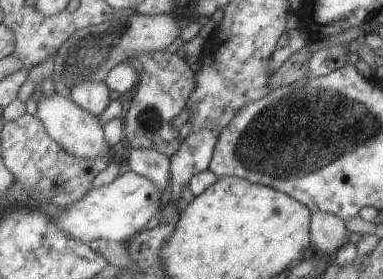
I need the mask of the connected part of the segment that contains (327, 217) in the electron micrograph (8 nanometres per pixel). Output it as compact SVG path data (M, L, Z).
M326 212L311 213L309 234L311 251L325 253L326 255L334 255L338 248L347 242L344 220Z

